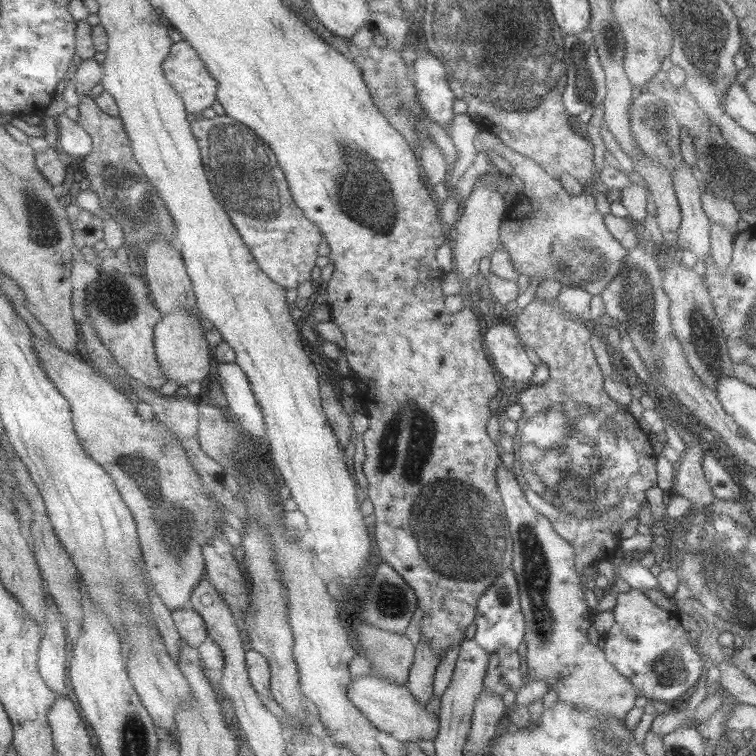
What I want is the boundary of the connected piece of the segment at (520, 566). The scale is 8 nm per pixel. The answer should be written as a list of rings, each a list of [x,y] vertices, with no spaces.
[[[500,463],[498,481],[507,516],[513,533],[512,569],[518,581],[520,608],[524,615],[524,643],[526,646],[526,676],[528,680],[542,680],[553,690],[558,702],[575,708],[590,708],[597,715],[609,715],[624,723],[624,717],[635,706],[636,689],[606,661],[604,650],[587,639],[587,628],[592,625],[592,611],[585,603],[579,573],[575,569],[575,549],[552,528],[548,517],[541,516],[524,496],[513,468],[509,471]]]

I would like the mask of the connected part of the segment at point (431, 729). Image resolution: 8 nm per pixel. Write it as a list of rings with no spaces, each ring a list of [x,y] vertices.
[[[375,674],[355,677],[348,686],[348,695],[361,709],[365,716],[384,733],[393,736],[400,743],[411,743],[417,740],[437,741],[437,735],[441,730],[441,720],[435,716],[429,706],[419,704],[419,701],[411,694],[406,684],[397,684],[386,678],[379,678]]]

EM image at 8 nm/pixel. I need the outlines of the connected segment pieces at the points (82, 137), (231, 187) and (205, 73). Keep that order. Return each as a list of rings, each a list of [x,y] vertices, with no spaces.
[[[65,113],[57,117],[60,126],[60,143],[65,157],[86,157],[94,147],[91,135],[79,124],[68,118]]]
[[[216,115],[215,117],[197,119],[192,123],[192,131],[200,143],[203,153],[205,170],[209,180],[212,181],[212,189],[221,201],[225,204],[233,224],[241,236],[245,236],[245,243],[252,250],[260,268],[276,281],[283,289],[297,289],[301,284],[311,280],[311,272],[317,267],[317,248],[325,241],[319,228],[307,220],[305,212],[295,206],[293,194],[288,183],[284,168],[281,168],[280,161],[272,145],[263,140],[249,125],[235,120],[232,116]]]
[[[182,39],[174,44],[164,60],[164,73],[193,115],[211,108],[218,101],[220,81],[189,42]]]

